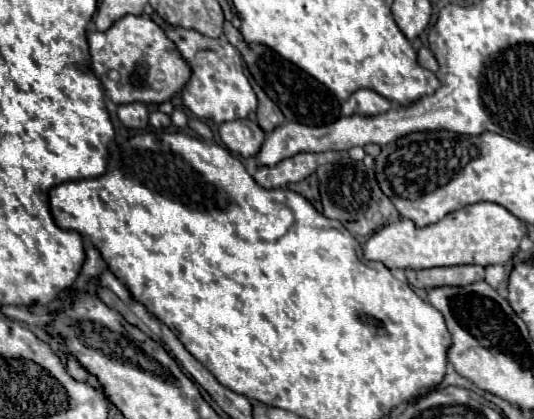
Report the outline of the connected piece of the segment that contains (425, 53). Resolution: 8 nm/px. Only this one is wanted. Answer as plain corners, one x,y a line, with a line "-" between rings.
421,47
417,52
417,60
420,66
433,73
437,72
439,68
438,62
429,48

